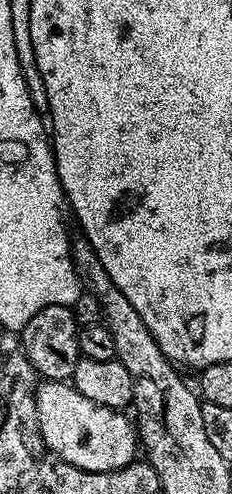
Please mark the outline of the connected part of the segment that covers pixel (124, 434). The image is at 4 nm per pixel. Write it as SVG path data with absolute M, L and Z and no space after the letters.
M40 380L35 390L35 402L37 423L48 454L73 467L98 473L117 471L136 460L139 438L136 426L126 412L101 407L101 403L93 403L93 399L85 399L81 391L65 381Z

